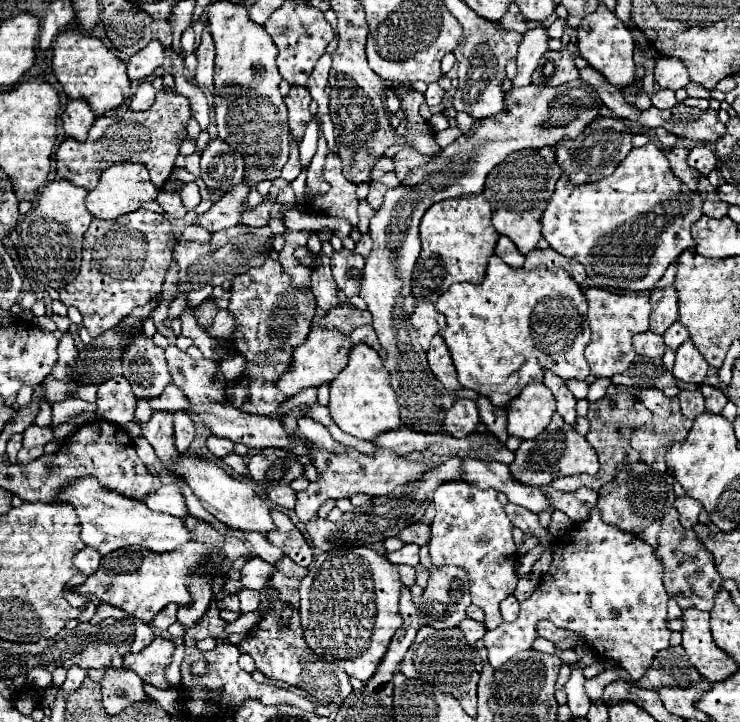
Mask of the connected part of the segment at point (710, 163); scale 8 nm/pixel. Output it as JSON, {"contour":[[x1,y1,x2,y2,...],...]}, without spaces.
{"contour":[[696,146,690,150,688,166,696,168,702,176,708,176,716,168,716,164,718,164,718,158,708,146]]}

